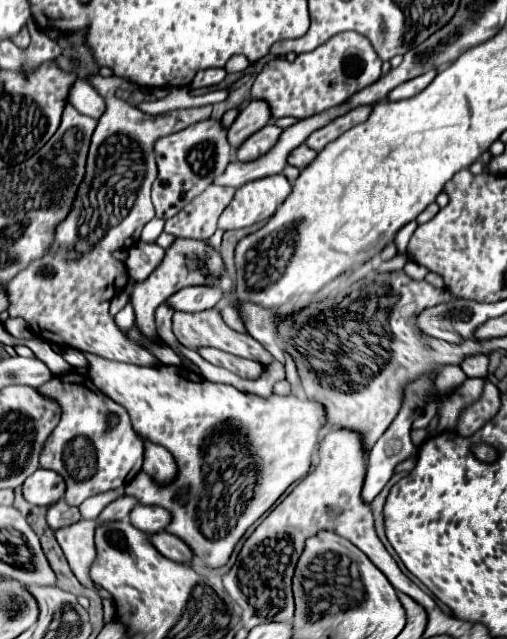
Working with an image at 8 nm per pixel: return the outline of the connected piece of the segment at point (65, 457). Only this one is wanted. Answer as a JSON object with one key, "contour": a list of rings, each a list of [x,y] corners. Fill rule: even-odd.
{"contour":[[[76,371],[54,375],[40,389],[44,389],[46,395],[54,395],[62,407],[62,419],[44,445],[40,467],[52,469],[64,477],[68,485],[64,501],[68,505],[80,505],[92,495],[128,485],[144,463],[144,441],[132,431],[128,411],[96,389],[88,375]],[[108,411],[118,411],[120,423],[114,429],[106,425]]]}

